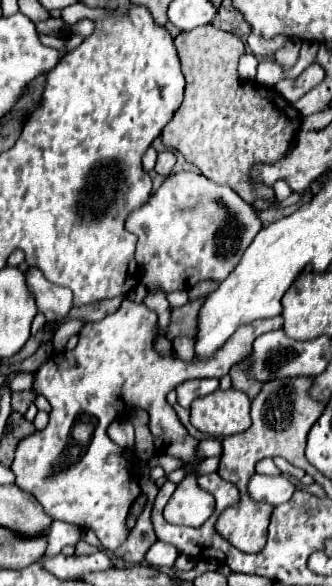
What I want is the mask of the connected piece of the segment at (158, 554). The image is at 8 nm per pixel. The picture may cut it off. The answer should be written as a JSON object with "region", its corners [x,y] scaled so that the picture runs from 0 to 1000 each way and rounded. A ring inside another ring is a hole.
{"region":[[[470,922],[458,928],[458,935],[440,942],[434,952],[440,952],[440,959],[452,966],[470,966],[470,969],[518,969],[524,959],[530,959],[530,952],[536,952],[536,942],[530,942],[524,932]]]}

